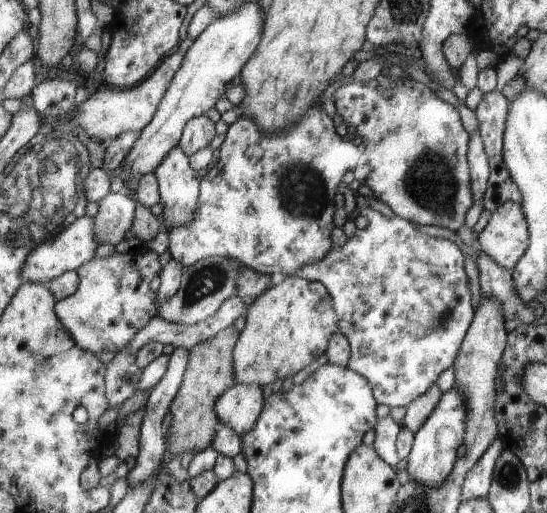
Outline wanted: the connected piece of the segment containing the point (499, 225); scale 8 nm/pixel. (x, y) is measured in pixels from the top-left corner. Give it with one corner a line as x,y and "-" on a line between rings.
509,201
492,213
476,241
477,246
502,267
513,270
527,253
530,238
523,204

